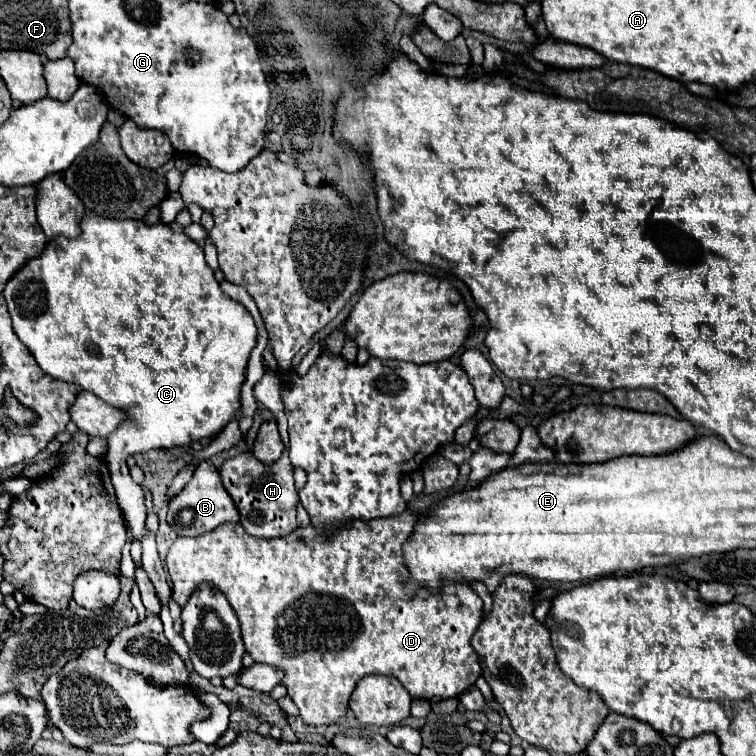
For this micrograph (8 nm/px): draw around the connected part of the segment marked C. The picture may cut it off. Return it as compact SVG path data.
M95 214L83 216L81 234L77 238L59 236L49 240L39 256L31 258L9 278L3 296L13 318L13 330L31 350L45 374L63 382L73 382L129 414L131 420L121 424L121 428L107 438L107 468L111 472L117 502L133 536L143 542L143 568L161 602L159 618L163 620L164 634L191 672L193 666L188 644L174 631L169 616L171 588L157 554L155 536L145 534L147 514L143 490L129 476L125 460L131 454L147 452L151 448L173 448L215 436L239 414L241 384L257 338L255 322L239 302L221 292L213 270L205 262L203 250L191 238L173 232L165 222L149 226L143 220L113 220Z

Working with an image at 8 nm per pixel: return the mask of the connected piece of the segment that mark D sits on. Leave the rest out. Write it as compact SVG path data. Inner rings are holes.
M405 512L399 516L385 518L385 520L373 520L373 524L349 524L349 528L345 528L345 532L341 532L341 536L337 536L337 540L317 540L317 532L313 532L313 528L309 528L309 526L297 528L289 536L283 536L281 540L257 540L257 538L249 536L245 532L245 528L241 528L241 524L223 524L221 528L217 528L215 532L209 532L205 536L177 538L165 558L165 566L167 566L171 582L173 582L173 600L183 608L185 602L191 598L191 594L201 584L209 584L211 588L221 592L229 600L229 604L233 606L233 610L239 618L241 630L245 634L245 648L253 656L253 660L263 662L263 664L273 664L273 666L285 670L283 684L287 686L291 700L297 704L301 718L307 724L323 726L323 724L333 724L339 718L343 718L345 712L349 710L347 704L349 704L351 692L355 690L357 682L369 674L389 674L389 676L393 674L393 678L397 678L409 690L409 694L413 698L421 698L421 700L433 700L435 696L437 698L457 698L465 690L469 690L477 680L479 658L471 646L471 638L483 620L483 600L467 584L449 584L449 588L445 588L445 592L441 592L441 596L421 596L421 592L409 592L409 586L403 584L405 582L405 564L401 562L401 544L405 542L405 536L409 532L413 532L415 522L417 522L417 514Z

